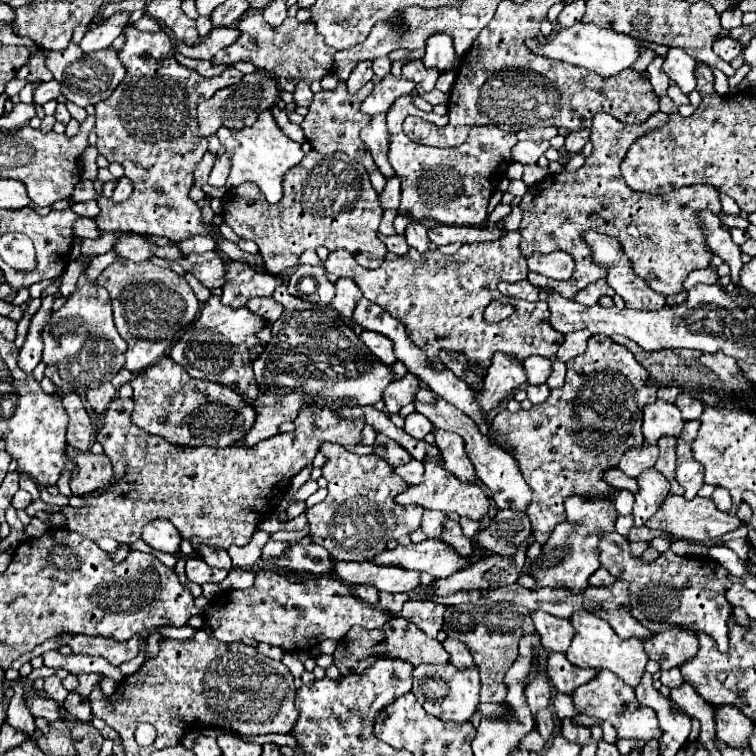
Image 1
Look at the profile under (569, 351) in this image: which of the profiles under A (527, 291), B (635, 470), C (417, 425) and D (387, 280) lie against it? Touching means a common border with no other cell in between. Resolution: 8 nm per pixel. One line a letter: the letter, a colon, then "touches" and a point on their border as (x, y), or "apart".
A: apart
B: apart
C: apart
D: touches (560, 345)

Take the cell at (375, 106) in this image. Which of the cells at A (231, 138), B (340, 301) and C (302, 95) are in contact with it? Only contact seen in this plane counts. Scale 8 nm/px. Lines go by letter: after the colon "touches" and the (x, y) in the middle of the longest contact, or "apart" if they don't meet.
A: apart
B: apart
C: apart

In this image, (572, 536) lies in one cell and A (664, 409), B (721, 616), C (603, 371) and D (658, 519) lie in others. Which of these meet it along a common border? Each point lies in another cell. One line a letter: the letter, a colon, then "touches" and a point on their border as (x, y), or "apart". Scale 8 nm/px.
A: apart
B: touches (598, 545)
C: touches (564, 508)
D: apart

